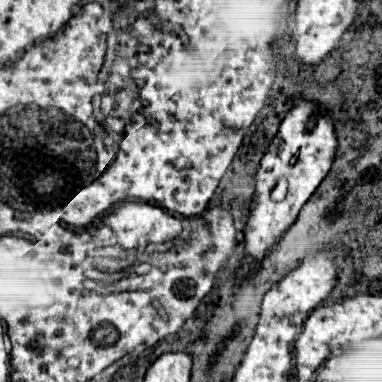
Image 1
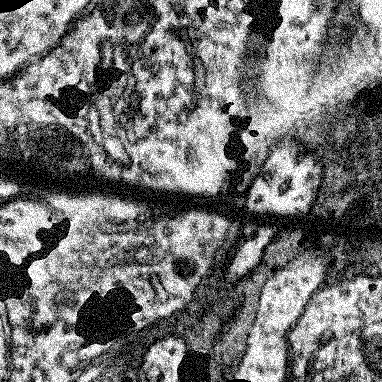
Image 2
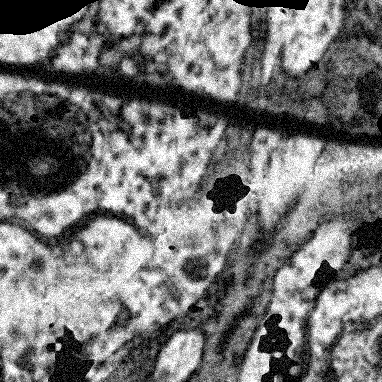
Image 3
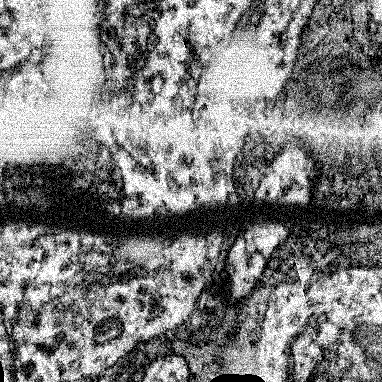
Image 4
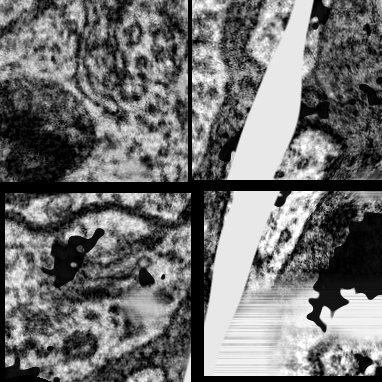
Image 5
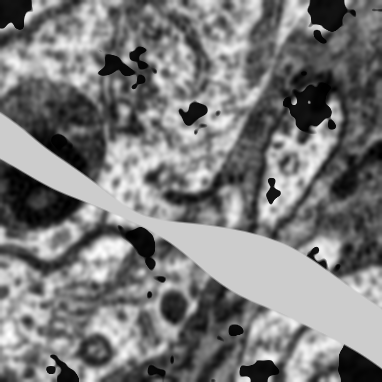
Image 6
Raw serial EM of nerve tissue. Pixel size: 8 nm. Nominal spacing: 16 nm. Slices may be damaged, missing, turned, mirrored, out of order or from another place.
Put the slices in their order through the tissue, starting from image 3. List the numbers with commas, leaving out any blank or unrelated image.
3, 1, 6, 2, 5, 4

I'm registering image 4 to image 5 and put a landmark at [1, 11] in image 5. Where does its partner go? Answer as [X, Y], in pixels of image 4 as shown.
[11, 49]

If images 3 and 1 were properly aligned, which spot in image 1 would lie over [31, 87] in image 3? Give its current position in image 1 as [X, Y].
[37, 100]

